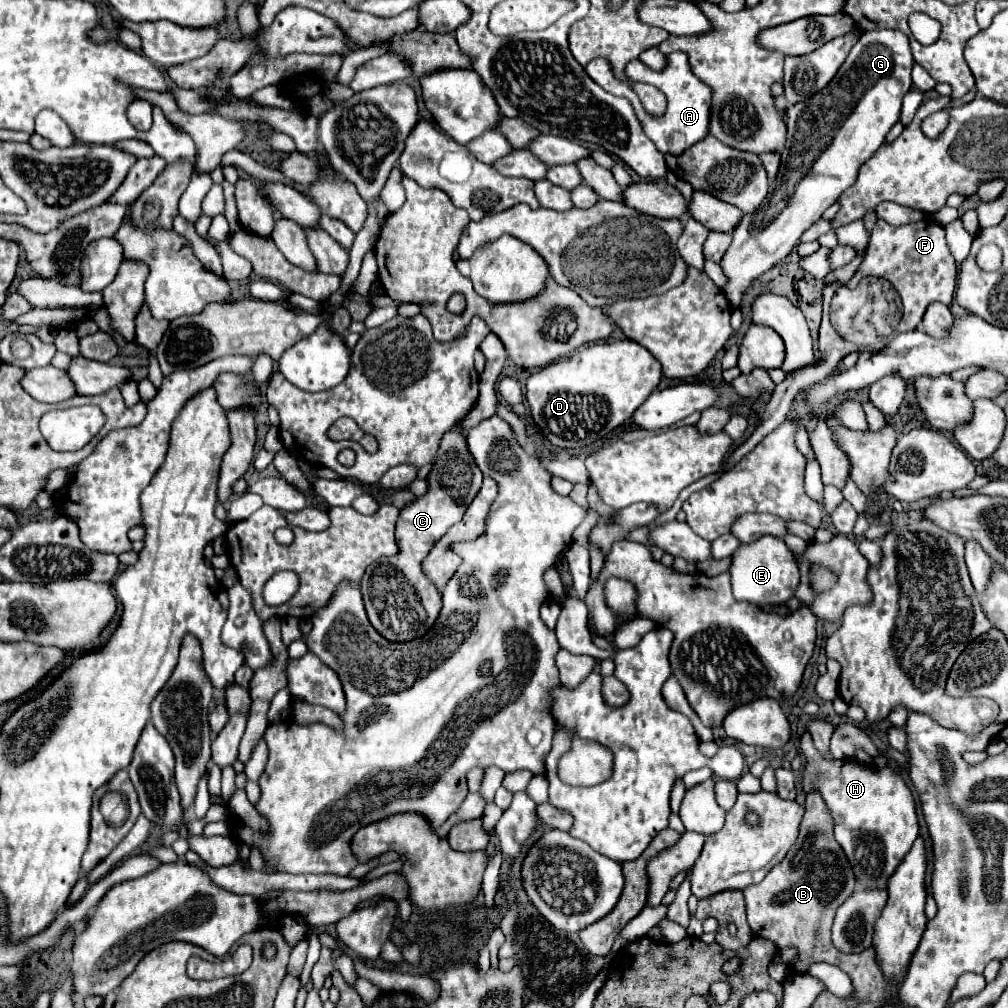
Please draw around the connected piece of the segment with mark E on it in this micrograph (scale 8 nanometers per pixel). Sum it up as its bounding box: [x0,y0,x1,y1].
[732,537,800,607]

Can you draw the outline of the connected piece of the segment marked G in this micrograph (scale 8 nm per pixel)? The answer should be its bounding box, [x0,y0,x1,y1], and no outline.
[722,29,912,309]

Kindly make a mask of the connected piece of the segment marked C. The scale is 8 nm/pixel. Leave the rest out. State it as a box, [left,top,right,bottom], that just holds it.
[360,419,484,643]

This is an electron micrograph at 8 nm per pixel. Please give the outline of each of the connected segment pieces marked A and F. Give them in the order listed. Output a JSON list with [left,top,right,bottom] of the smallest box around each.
[[626,51,712,155],[846,219,958,333]]

